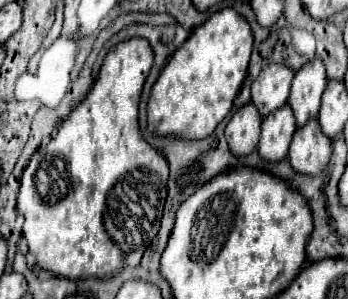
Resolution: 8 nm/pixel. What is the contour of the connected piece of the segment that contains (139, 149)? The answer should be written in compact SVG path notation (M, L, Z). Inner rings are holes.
M130 39L124 43L118 43L108 57L104 59L102 71L98 75L98 79L94 81L90 93L84 97L84 101L80 105L74 107L74 111L70 113L68 119L64 119L58 129L56 135L52 135L52 139L42 145L30 159L28 167L24 169L22 175L22 185L20 185L20 193L18 193L18 213L24 217L24 225L22 225L22 237L28 243L28 251L34 255L36 265L44 271L50 271L52 275L58 277L66 277L66 279L88 279L88 277L106 277L106 275L116 275L118 271L122 271L128 265L138 265L146 247L150 245L150 241L154 239L154 235L160 229L160 219L162 219L162 209L164 209L164 201L166 201L166 181L168 181L168 165L166 159L160 151L156 151L154 147L150 147L140 129L138 129L138 103L140 103L140 93L142 93L142 85L146 81L146 75L150 71L154 63L154 53L152 47L148 45L146 39Z

